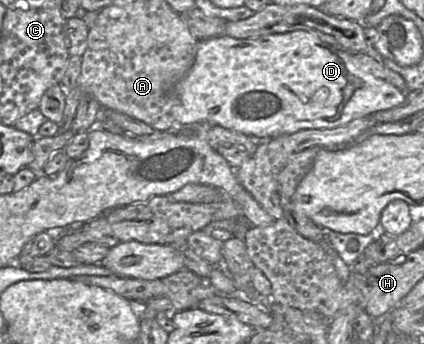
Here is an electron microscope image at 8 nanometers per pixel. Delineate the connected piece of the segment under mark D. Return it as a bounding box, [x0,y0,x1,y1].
[171,30,406,138]

